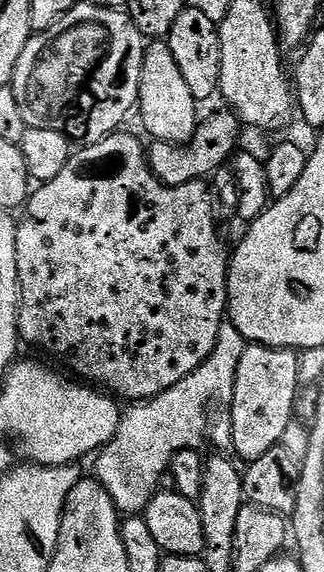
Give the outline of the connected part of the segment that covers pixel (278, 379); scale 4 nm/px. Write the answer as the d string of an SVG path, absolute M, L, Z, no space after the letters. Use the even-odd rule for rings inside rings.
M249 344L245 352L241 352L241 364L237 364L237 380L231 398L231 442L243 460L252 462L269 448L280 445L285 428L296 417L296 402L300 396L301 385L298 380L300 355L294 350L278 350L272 346L256 346Z

